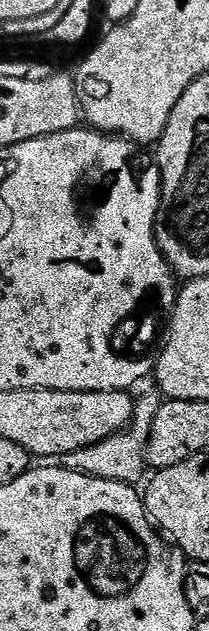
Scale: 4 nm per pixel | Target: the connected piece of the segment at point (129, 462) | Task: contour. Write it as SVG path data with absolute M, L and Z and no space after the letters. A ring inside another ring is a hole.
M158 393L138 395L135 398L135 411L127 427L97 444L63 455L61 464L67 470L76 470L101 480L113 480L114 482L128 484L138 483L137 480L142 476L143 470L148 469L147 445L149 444L149 432L153 428L153 420L157 420L160 405L161 398Z

